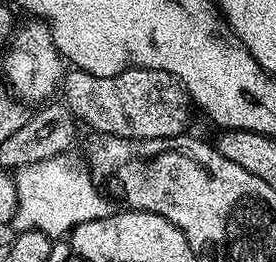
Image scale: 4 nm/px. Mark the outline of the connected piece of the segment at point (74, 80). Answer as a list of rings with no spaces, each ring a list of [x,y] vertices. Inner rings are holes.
[[[129,67],[124,73],[116,73],[112,77],[96,77],[87,71],[70,69],[65,72],[60,91],[66,94],[65,106],[69,107],[75,120],[82,122],[83,119],[91,127],[91,132],[99,135],[125,139],[175,139],[187,130],[190,123],[192,100],[180,80],[166,71]]]

